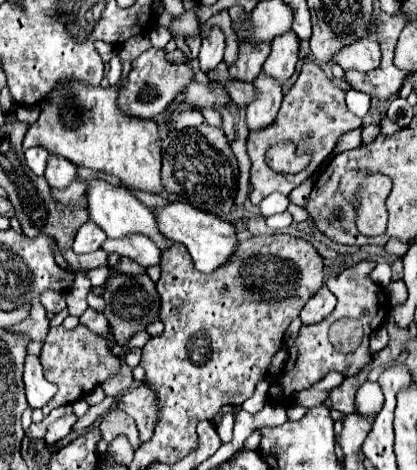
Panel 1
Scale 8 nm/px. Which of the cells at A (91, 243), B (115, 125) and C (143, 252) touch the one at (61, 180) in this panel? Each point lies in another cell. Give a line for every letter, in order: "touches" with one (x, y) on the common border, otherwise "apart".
A: apart
B: touches (64, 157)
C: apart

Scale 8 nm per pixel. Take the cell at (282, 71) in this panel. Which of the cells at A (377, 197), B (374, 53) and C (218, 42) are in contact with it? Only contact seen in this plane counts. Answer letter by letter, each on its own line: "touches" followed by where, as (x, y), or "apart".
A: apart
B: apart
C: apart

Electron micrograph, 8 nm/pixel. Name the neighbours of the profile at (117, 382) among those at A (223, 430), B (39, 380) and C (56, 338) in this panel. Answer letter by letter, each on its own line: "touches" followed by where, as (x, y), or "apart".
A: apart
B: apart
C: touches (116, 372)

